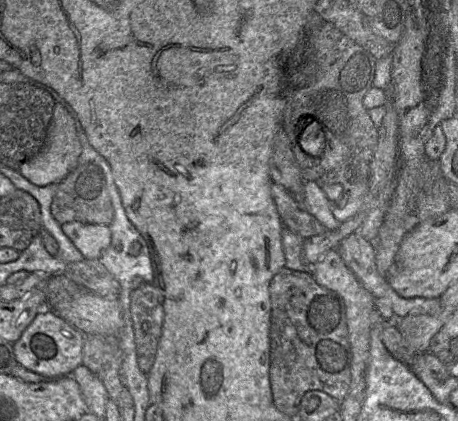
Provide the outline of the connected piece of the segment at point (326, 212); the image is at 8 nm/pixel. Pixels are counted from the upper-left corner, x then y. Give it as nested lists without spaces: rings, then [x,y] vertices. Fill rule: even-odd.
[[[305,181],[303,183],[302,202],[300,206],[329,230],[334,230],[341,225],[341,222],[332,213],[331,202],[320,186],[320,183],[316,181]]]

